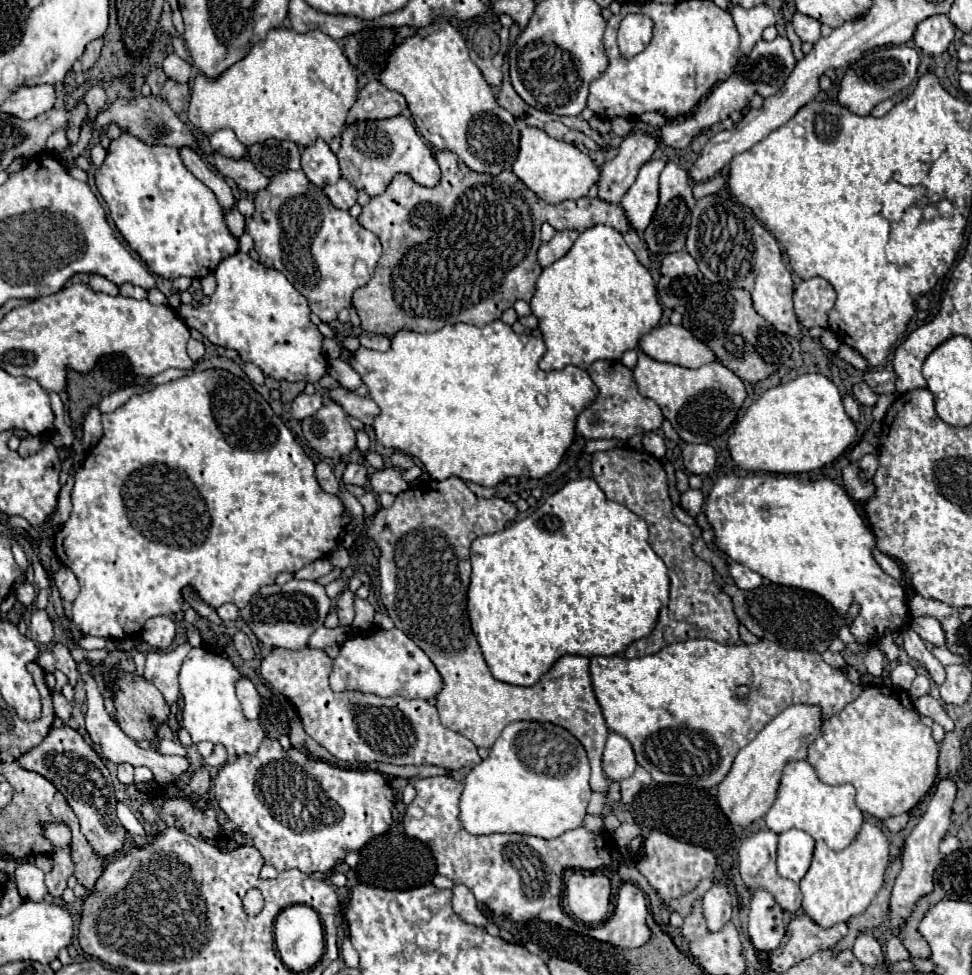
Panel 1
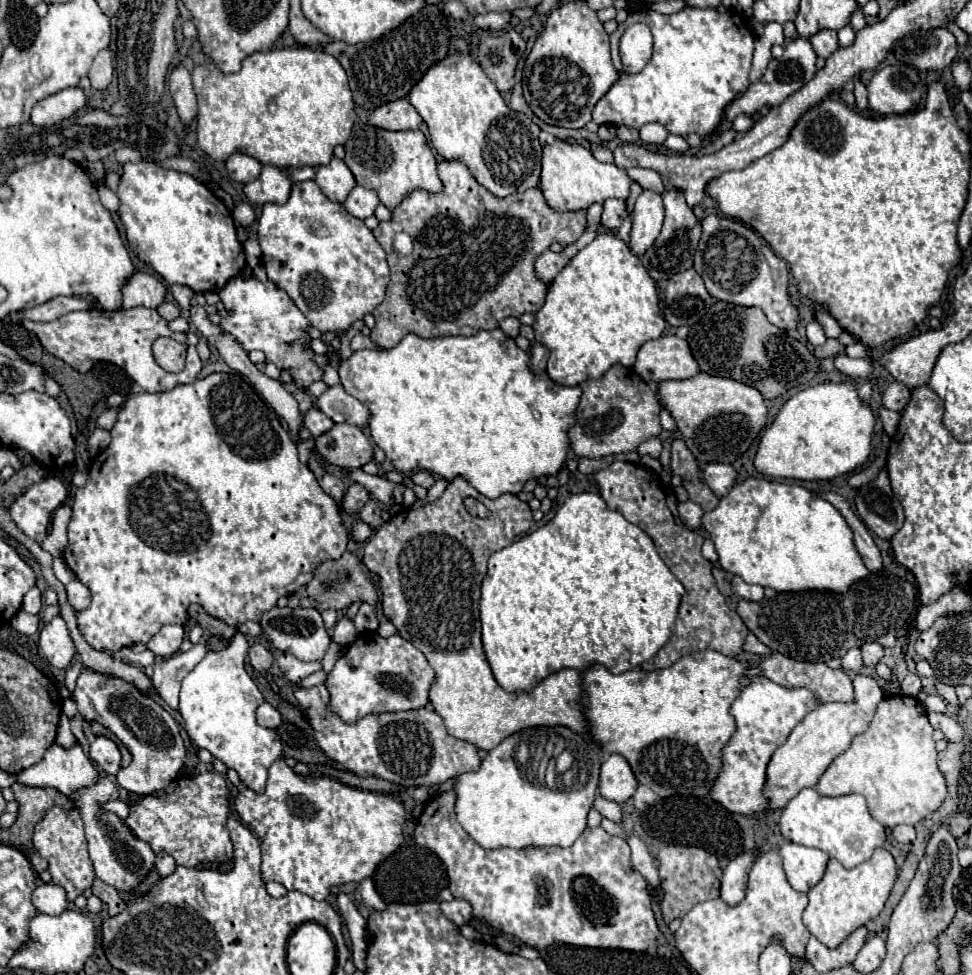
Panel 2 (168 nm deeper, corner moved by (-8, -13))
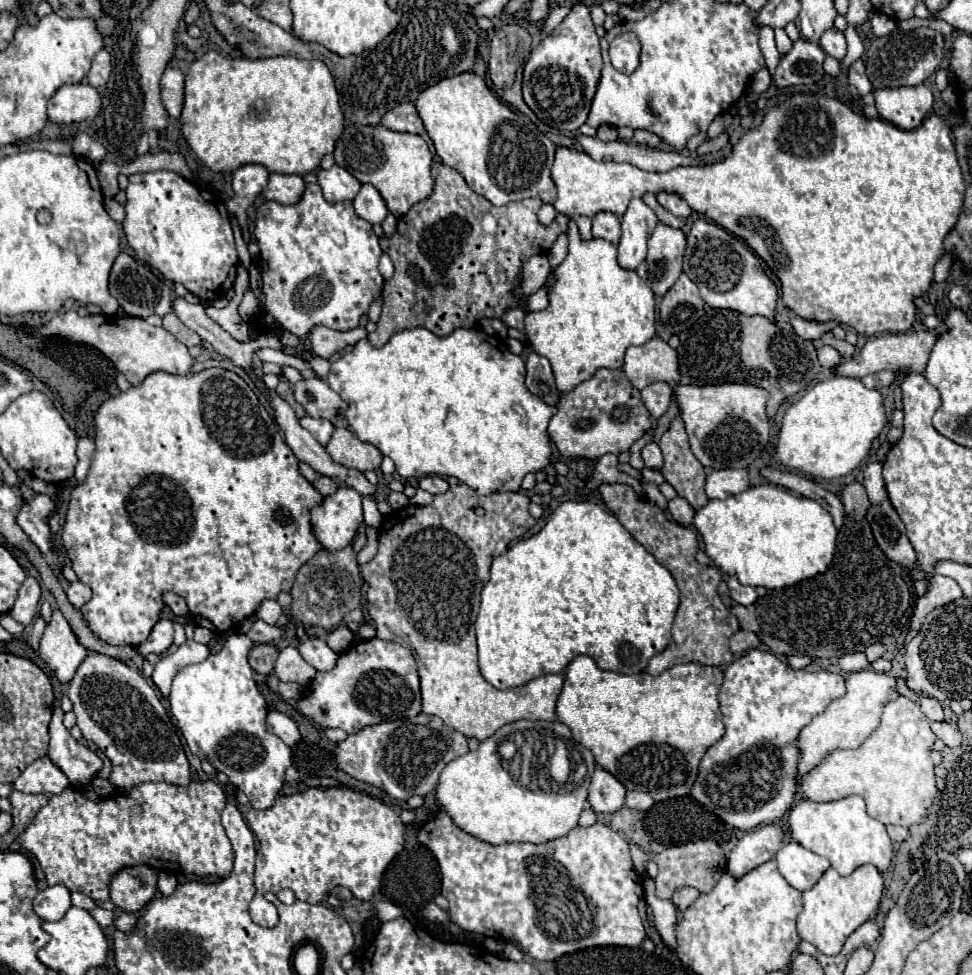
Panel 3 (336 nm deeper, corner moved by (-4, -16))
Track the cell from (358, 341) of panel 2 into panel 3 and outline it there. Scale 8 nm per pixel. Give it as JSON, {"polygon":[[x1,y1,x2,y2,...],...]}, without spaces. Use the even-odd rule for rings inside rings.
{"polygon":[[312,328,310,332,310,344,316,356,320,358,332,358,336,352,342,352,348,346,354,346,358,340,366,338,364,328,354,328,346,332,336,332,330,328]]}

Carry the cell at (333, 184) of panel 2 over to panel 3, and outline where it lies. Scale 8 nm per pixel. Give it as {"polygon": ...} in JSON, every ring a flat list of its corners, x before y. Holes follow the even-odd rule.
{"polygon":[[334,164,330,170,318,170,318,184,328,202,352,200,362,186,350,172,346,172,338,164]]}

